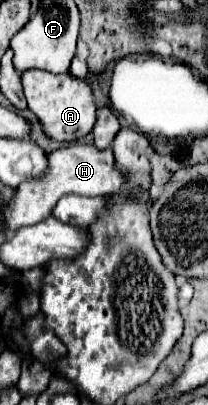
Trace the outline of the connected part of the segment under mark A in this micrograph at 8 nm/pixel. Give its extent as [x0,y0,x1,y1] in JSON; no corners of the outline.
[21,69,95,141]

